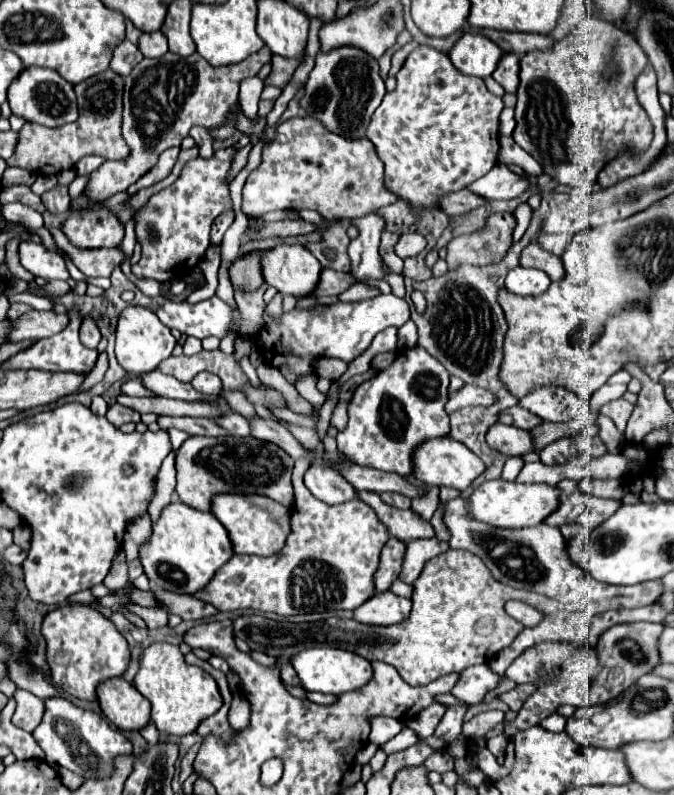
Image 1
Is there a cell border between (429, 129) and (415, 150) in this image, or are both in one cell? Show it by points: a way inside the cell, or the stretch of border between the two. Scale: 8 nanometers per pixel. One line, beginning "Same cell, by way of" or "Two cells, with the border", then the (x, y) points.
Same cell, by way of (431, 146)

